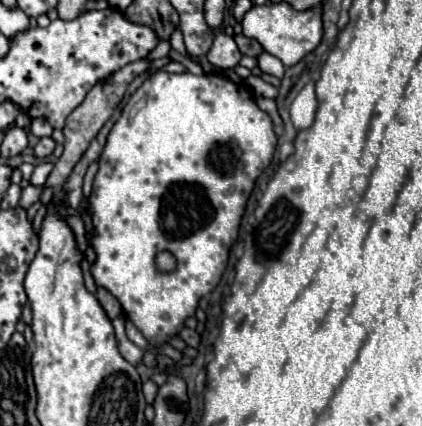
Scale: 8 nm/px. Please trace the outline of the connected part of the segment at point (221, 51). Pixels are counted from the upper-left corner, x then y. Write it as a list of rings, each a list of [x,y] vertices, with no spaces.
[[[218,33],[214,43],[212,43],[212,49],[208,51],[206,57],[218,69],[232,69],[232,67],[236,67],[240,63],[242,53],[238,51],[232,37],[228,37],[224,33]]]

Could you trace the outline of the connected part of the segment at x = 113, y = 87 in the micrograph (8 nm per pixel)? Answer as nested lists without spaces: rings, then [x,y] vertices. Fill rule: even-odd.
[[[140,59],[140,61],[128,63],[126,67],[122,67],[122,69],[116,71],[116,73],[112,73],[110,77],[102,79],[100,83],[96,83],[96,85],[90,89],[90,93],[86,95],[86,99],[84,99],[84,101],[68,115],[68,119],[66,119],[66,127],[64,127],[64,139],[66,139],[66,141],[64,141],[64,153],[62,153],[62,157],[54,163],[54,169],[52,169],[52,173],[48,175],[48,181],[46,181],[44,187],[54,187],[54,189],[60,189],[60,187],[62,187],[62,183],[68,179],[68,175],[72,173],[72,169],[74,169],[74,165],[78,163],[78,159],[80,159],[80,157],[84,155],[84,151],[88,149],[90,141],[98,135],[98,131],[102,129],[102,125],[110,119],[110,115],[114,113],[114,109],[116,109],[118,103],[122,101],[126,87],[132,83],[134,77],[146,73],[146,71],[148,71],[148,65],[150,65],[148,59]]]

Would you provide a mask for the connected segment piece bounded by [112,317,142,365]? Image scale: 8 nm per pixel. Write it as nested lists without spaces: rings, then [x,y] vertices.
[[[118,317],[118,319],[112,321],[112,325],[114,325],[114,331],[116,331],[116,341],[118,341],[118,351],[120,351],[120,355],[122,355],[128,363],[138,365],[140,359],[142,359],[142,349],[136,347],[136,345],[126,337],[126,333],[124,333],[124,319]]]

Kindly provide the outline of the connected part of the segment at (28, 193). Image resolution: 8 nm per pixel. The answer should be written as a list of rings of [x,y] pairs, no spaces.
[[[28,185],[26,189],[22,189],[22,197],[19,199],[19,206],[28,209],[30,205],[33,205],[40,199],[40,189],[34,187],[34,185]]]

